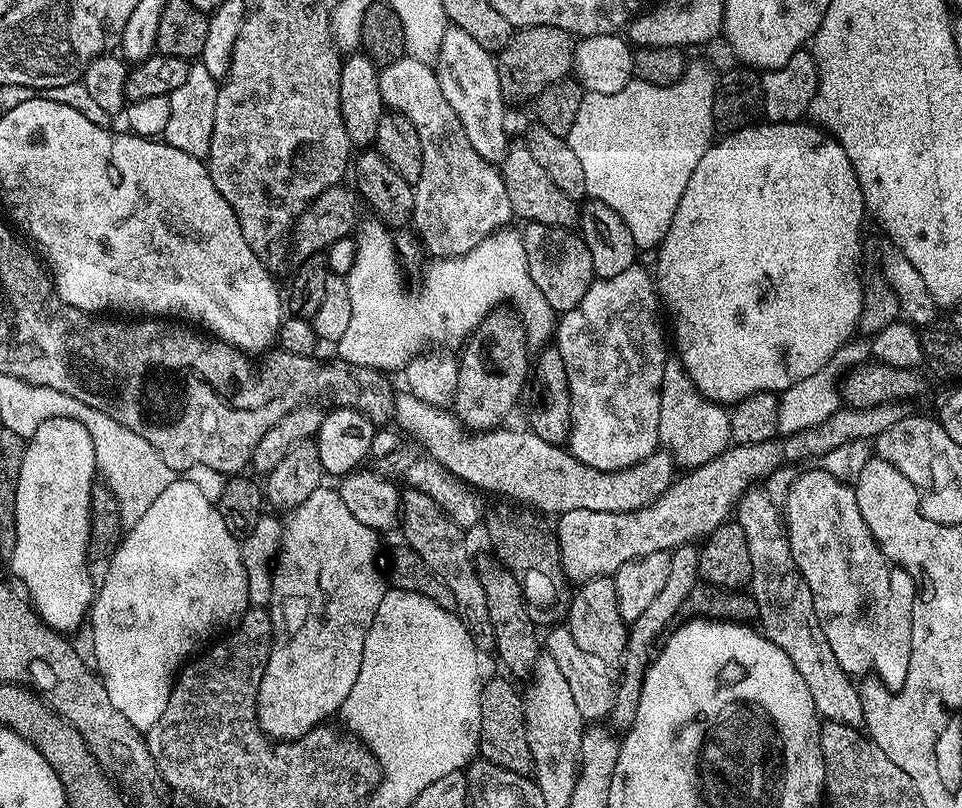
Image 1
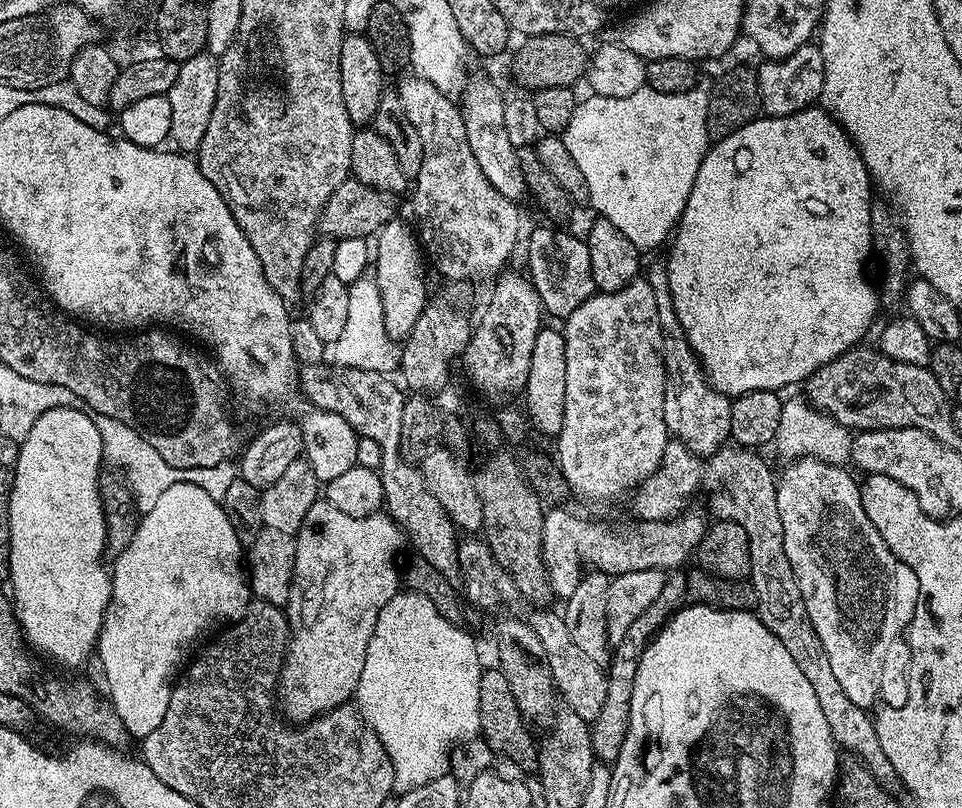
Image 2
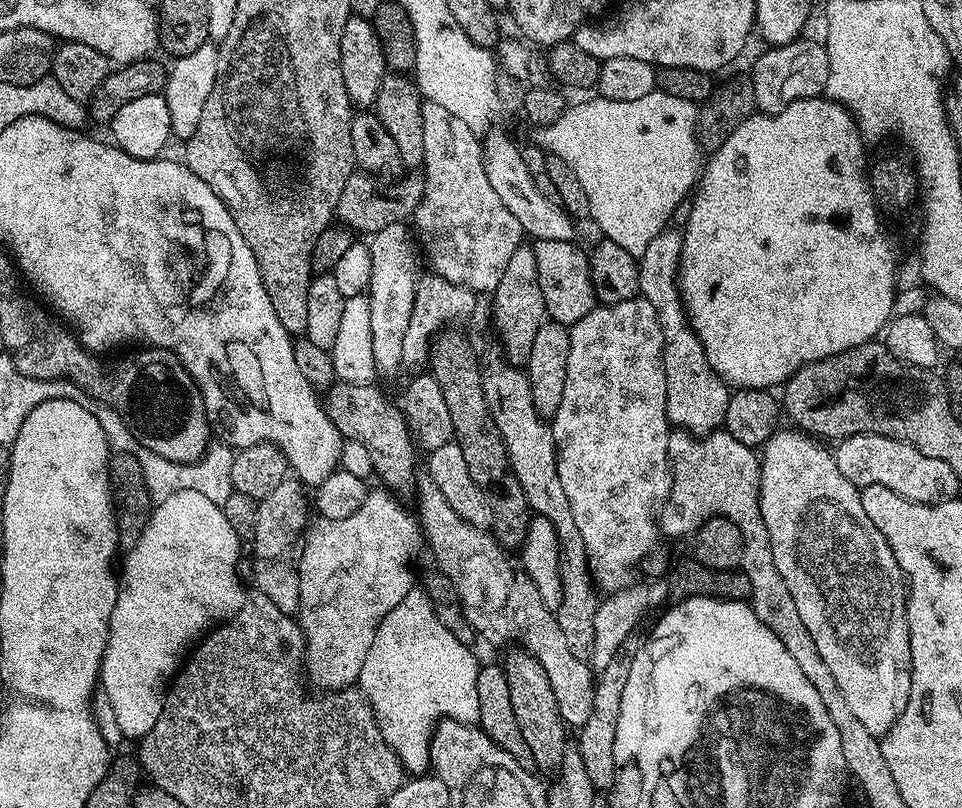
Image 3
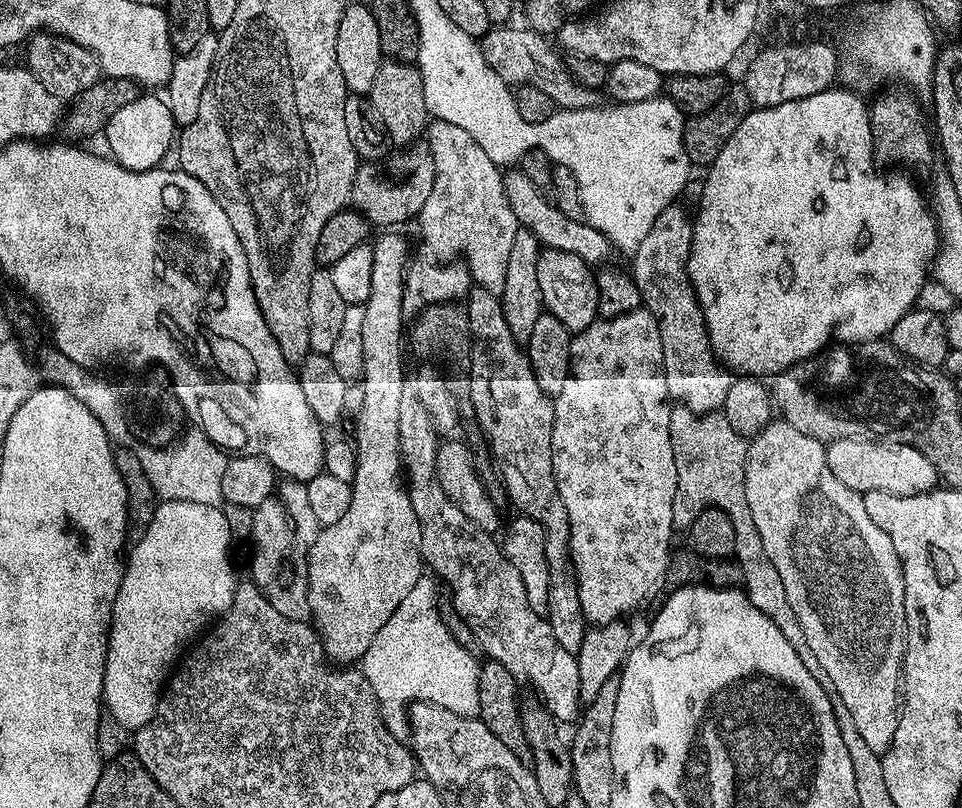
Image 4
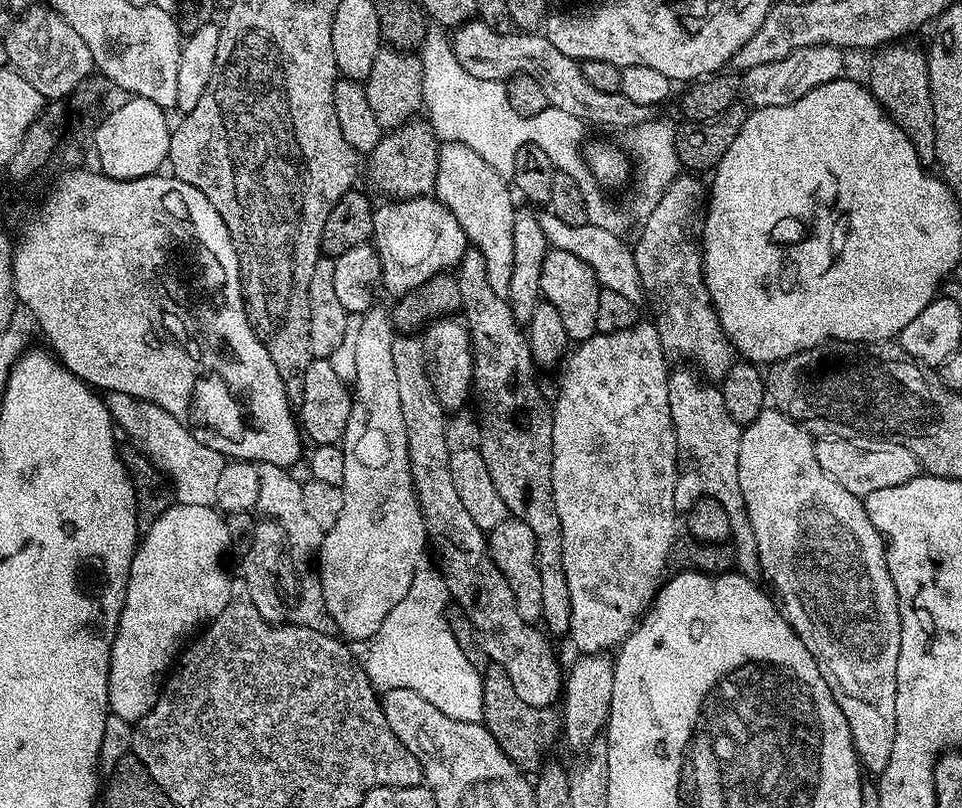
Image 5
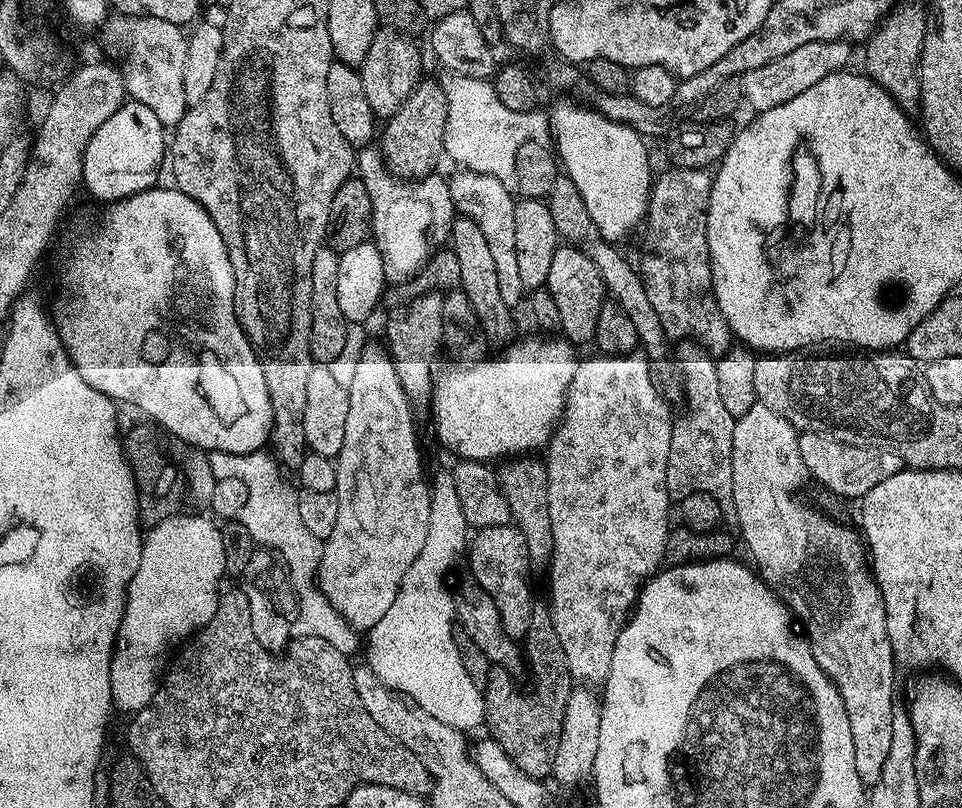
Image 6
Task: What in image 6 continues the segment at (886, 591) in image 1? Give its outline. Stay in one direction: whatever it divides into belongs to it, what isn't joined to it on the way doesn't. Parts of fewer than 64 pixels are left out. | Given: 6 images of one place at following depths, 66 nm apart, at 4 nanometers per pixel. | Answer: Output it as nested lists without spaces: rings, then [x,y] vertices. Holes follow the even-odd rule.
[[[758,402],[750,406],[746,414],[736,417],[730,458],[731,511],[736,512],[736,520],[740,523],[738,536],[743,547],[745,544],[752,555],[751,563],[755,571],[784,601],[789,613],[798,621],[808,645],[812,647],[818,666],[822,666],[824,673],[834,682],[838,694],[842,694],[846,718],[850,718],[850,738],[854,738],[854,770],[858,770],[858,778],[864,785],[871,786],[878,782],[878,778],[882,778],[882,766],[886,766],[886,758],[890,758],[894,711],[892,687],[896,684],[898,671],[886,630],[886,606],[861,537],[855,531],[852,533],[846,525],[827,520],[822,513],[799,504],[792,497],[792,488],[802,487],[804,480],[809,479],[802,454],[798,450],[799,441],[800,432],[797,428],[765,404]]]

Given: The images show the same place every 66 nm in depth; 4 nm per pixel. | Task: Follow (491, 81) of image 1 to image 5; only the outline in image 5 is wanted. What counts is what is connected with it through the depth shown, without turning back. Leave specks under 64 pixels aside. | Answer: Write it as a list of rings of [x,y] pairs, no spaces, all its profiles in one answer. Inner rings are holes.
[[[550,210],[541,211],[539,217],[542,232],[546,234],[549,245],[582,258],[582,262],[586,262],[586,266],[590,266],[590,270],[594,270],[601,289],[609,288],[616,294],[623,294],[630,302],[634,302],[638,306],[645,303],[642,278],[638,278],[638,262],[634,262],[632,248],[620,241],[621,233],[611,232],[602,226],[590,223],[582,225],[581,228],[569,226]]]

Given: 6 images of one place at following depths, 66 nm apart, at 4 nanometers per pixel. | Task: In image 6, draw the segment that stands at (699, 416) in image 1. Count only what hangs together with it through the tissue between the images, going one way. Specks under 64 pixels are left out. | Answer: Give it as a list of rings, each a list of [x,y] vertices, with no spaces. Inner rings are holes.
[[[672,166],[669,169],[669,172],[664,172],[661,176],[659,173],[655,177],[652,185],[652,195],[648,197],[648,214],[646,223],[642,228],[642,233],[644,232],[644,253],[641,254],[640,260],[638,259],[638,271],[641,280],[644,281],[646,298],[650,298],[650,302],[654,306],[654,314],[658,314],[658,322],[662,322],[665,337],[672,342],[694,340],[697,344],[701,344],[713,357],[719,358],[729,348],[733,347],[734,337],[726,318],[722,318],[722,310],[718,310],[718,302],[712,289],[712,267],[710,266],[710,250],[708,249],[708,207],[710,206],[713,173],[703,168],[677,168]]]

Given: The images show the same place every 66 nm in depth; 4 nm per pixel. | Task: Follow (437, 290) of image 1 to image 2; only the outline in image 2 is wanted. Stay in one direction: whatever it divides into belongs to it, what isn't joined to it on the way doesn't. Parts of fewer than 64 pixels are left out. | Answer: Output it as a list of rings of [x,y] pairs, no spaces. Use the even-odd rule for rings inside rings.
[[[365,274],[353,284],[348,285],[350,303],[346,327],[342,329],[342,338],[330,345],[330,356],[341,368],[357,368],[358,370],[374,370],[392,374],[397,371],[400,362],[400,348],[388,335],[382,314],[382,298],[378,290],[375,275]]]

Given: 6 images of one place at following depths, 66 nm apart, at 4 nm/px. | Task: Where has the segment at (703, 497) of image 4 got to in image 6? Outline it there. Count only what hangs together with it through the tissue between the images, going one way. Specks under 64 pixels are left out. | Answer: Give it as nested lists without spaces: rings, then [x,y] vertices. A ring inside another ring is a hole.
[[[682,340],[675,345],[674,356],[680,359],[680,376],[684,379],[684,400],[688,403],[688,413],[675,421],[670,442],[670,458],[666,470],[666,482],[669,497],[679,502],[695,492],[710,494],[726,510],[732,507],[732,471],[730,458],[734,446],[734,426],[736,417],[726,410],[722,397],[718,394],[718,374],[716,373],[716,360],[708,351],[694,340]]]

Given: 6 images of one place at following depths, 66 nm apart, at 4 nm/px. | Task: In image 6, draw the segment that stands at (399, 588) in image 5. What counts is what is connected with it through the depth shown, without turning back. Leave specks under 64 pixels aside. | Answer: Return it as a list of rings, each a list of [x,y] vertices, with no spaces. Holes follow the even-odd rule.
[[[365,347],[354,382],[347,388],[350,414],[346,414],[346,442],[334,460],[335,491],[343,496],[338,506],[338,522],[334,522],[334,530],[324,541],[318,577],[328,601],[357,630],[374,627],[392,611],[394,600],[400,596],[402,578],[406,578],[406,570],[416,564],[430,526],[432,493],[429,481],[424,481],[424,464],[420,461],[420,446],[416,442],[416,428],[412,425],[414,409],[398,382],[396,363],[383,347],[380,348]]]

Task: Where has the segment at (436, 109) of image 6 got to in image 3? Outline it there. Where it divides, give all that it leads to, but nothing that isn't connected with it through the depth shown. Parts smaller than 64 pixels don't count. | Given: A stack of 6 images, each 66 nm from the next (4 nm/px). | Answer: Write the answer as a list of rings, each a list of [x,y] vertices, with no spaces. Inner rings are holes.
[[[416,170],[404,175],[408,176],[402,177],[401,180],[388,180],[371,172],[353,171],[342,190],[342,198],[338,198],[335,219],[341,225],[351,228],[353,233],[371,234],[386,226],[403,224],[409,218],[415,217],[418,202],[422,202],[424,178]]]

